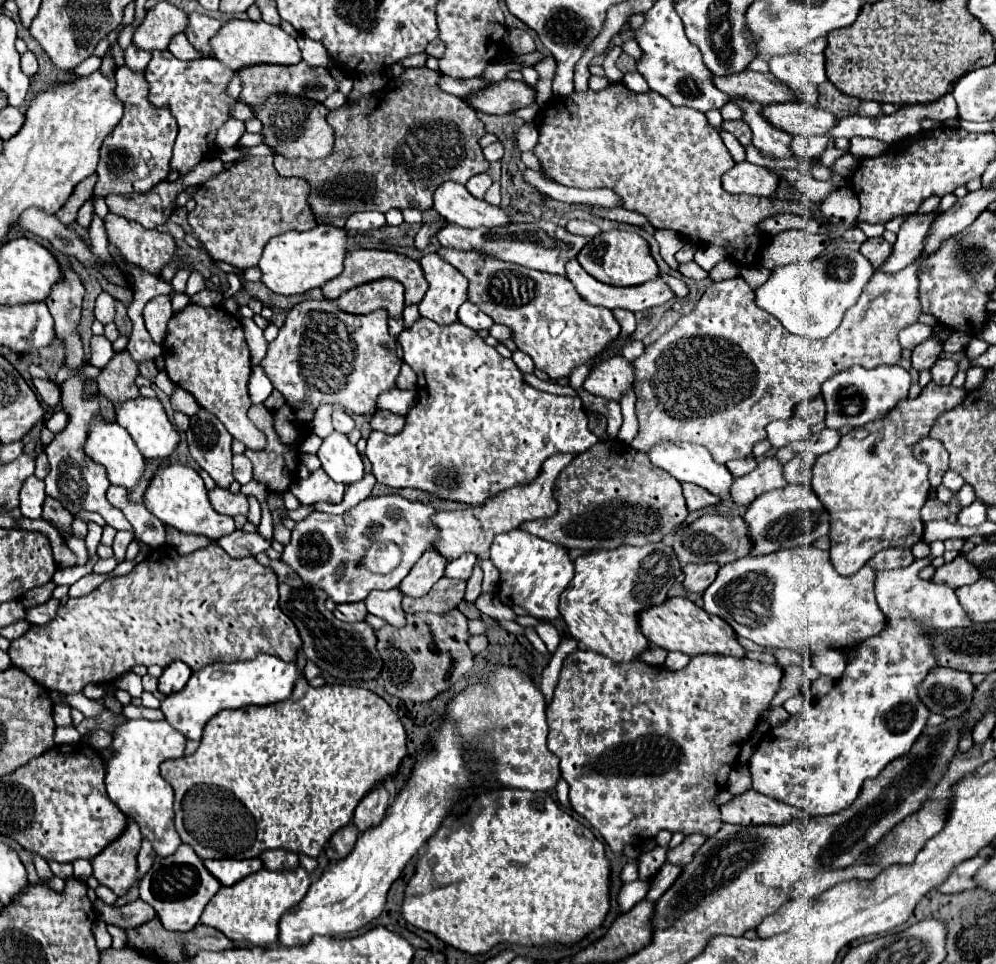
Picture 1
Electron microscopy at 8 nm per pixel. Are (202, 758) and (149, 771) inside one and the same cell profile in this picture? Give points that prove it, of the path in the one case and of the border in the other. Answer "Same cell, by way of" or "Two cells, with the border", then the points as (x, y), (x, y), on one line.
Two cells, with the border (182, 843), (174, 824), (174, 789), (170, 783), (163, 779), (160, 766), (169, 759), (178, 759), (184, 756)

